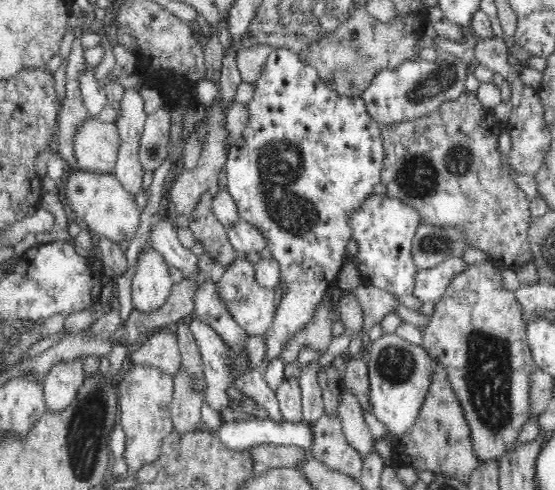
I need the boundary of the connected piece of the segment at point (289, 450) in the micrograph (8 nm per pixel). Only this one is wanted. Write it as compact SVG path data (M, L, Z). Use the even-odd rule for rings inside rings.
M261 444L251 448L251 454L255 458L258 468L269 467L294 467L297 463L305 461L305 457L311 456L307 450L299 446L279 446L277 444Z

